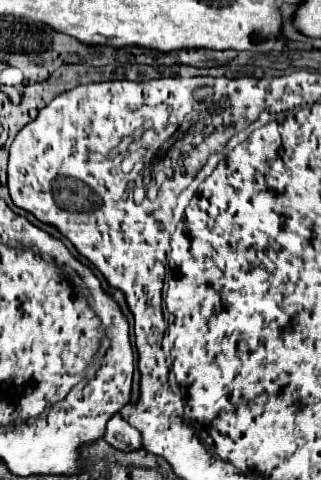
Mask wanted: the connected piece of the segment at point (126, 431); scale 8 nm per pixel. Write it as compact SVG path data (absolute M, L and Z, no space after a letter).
M120 415L108 419L104 439L120 451L134 451L134 449L142 447L140 433L136 433L136 429L132 425L128 425Z

